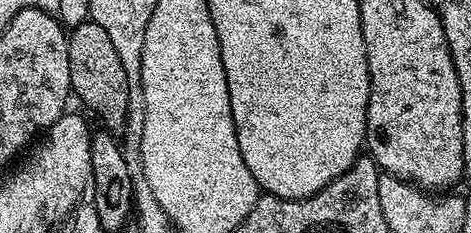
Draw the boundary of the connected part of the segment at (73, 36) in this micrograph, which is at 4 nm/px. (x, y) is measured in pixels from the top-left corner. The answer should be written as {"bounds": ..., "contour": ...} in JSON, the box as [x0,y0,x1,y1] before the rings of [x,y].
{"bounds":[67,21,127,129],"contour":[[[92,21],[80,23],[68,32],[67,65],[71,65],[71,91],[101,118],[105,129],[121,129],[127,121],[127,74],[107,37],[107,30]]]}

